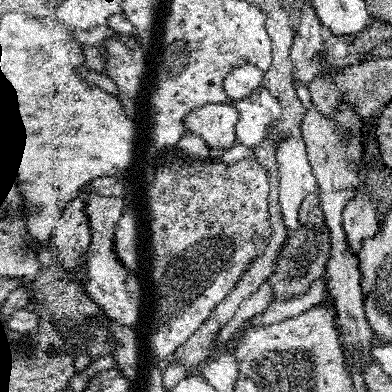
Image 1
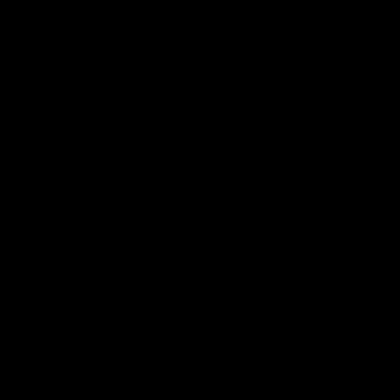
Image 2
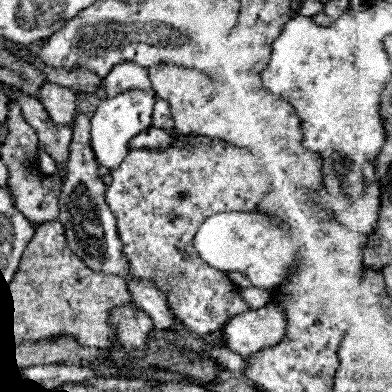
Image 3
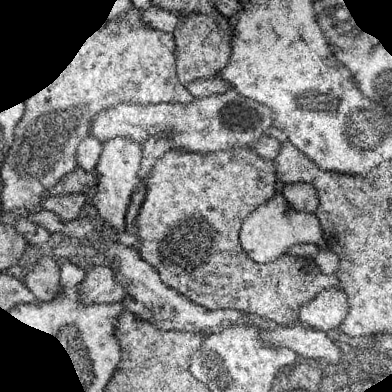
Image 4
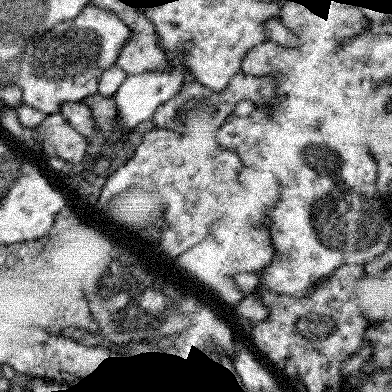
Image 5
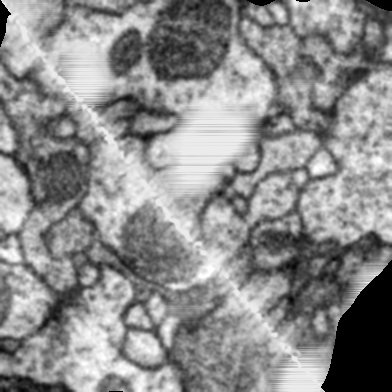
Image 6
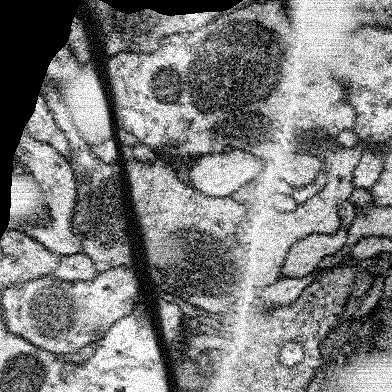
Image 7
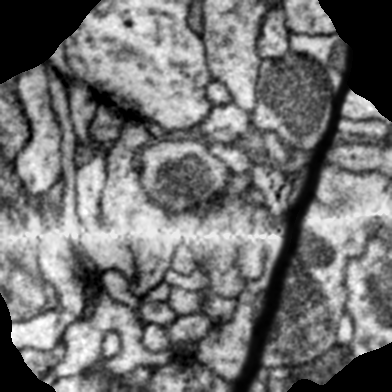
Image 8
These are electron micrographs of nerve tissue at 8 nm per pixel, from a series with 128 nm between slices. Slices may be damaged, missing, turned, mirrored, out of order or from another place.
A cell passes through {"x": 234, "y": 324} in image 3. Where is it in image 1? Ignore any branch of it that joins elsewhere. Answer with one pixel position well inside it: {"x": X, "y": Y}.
{"x": 126, "y": 301}

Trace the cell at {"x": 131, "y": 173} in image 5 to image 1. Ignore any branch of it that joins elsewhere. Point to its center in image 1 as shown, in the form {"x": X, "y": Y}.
{"x": 205, "y": 212}

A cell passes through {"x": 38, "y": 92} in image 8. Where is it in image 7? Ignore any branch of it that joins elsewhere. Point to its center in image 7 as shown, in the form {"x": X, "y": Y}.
{"x": 291, "y": 353}

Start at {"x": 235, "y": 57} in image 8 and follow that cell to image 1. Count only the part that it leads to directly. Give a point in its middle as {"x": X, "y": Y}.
{"x": 201, "y": 37}

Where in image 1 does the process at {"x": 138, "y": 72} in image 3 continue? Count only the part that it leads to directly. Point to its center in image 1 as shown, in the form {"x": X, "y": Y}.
{"x": 246, "y": 79}

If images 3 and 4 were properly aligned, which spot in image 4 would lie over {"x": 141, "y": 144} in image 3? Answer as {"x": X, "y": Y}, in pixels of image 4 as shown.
{"x": 144, "y": 200}

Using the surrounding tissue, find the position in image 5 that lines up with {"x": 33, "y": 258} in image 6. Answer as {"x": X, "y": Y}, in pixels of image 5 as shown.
{"x": 103, "y": 95}

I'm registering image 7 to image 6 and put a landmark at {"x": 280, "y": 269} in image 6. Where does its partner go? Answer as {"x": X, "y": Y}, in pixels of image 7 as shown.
{"x": 335, "y": 277}

